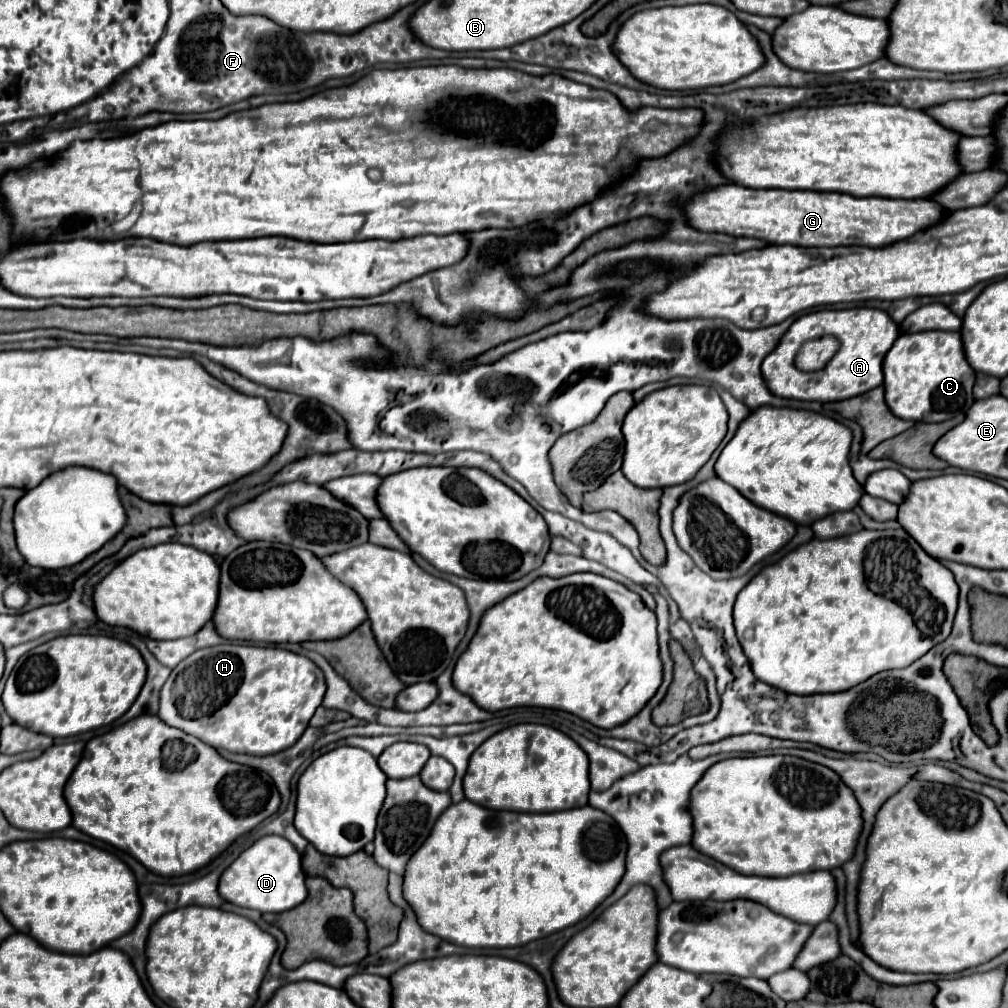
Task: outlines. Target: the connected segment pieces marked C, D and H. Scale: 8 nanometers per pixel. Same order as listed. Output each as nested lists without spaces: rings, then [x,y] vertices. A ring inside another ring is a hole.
[[[902,333],[886,353],[882,369],[886,405],[900,419],[940,423],[954,417],[956,413],[966,413],[974,403],[974,369],[964,357],[960,333]]]
[[[264,835],[242,851],[240,857],[222,873],[218,893],[222,893],[226,901],[246,909],[256,909],[260,913],[282,913],[298,907],[308,897],[304,881],[306,875],[302,871],[302,857],[294,845],[290,845],[284,837]]]
[[[216,645],[194,651],[172,669],[160,693],[158,717],[214,749],[272,755],[298,741],[324,693],[322,671],[308,657],[276,647]]]

